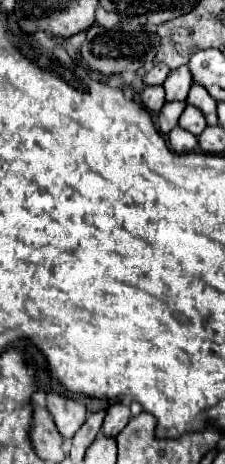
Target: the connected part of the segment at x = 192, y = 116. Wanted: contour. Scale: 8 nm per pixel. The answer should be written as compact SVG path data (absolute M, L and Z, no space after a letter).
M187 105L187 109L183 111L183 115L179 119L179 125L183 129L187 129L189 133L193 133L195 137L199 137L205 131L205 127L207 127L203 113L197 107L191 107L191 105Z

